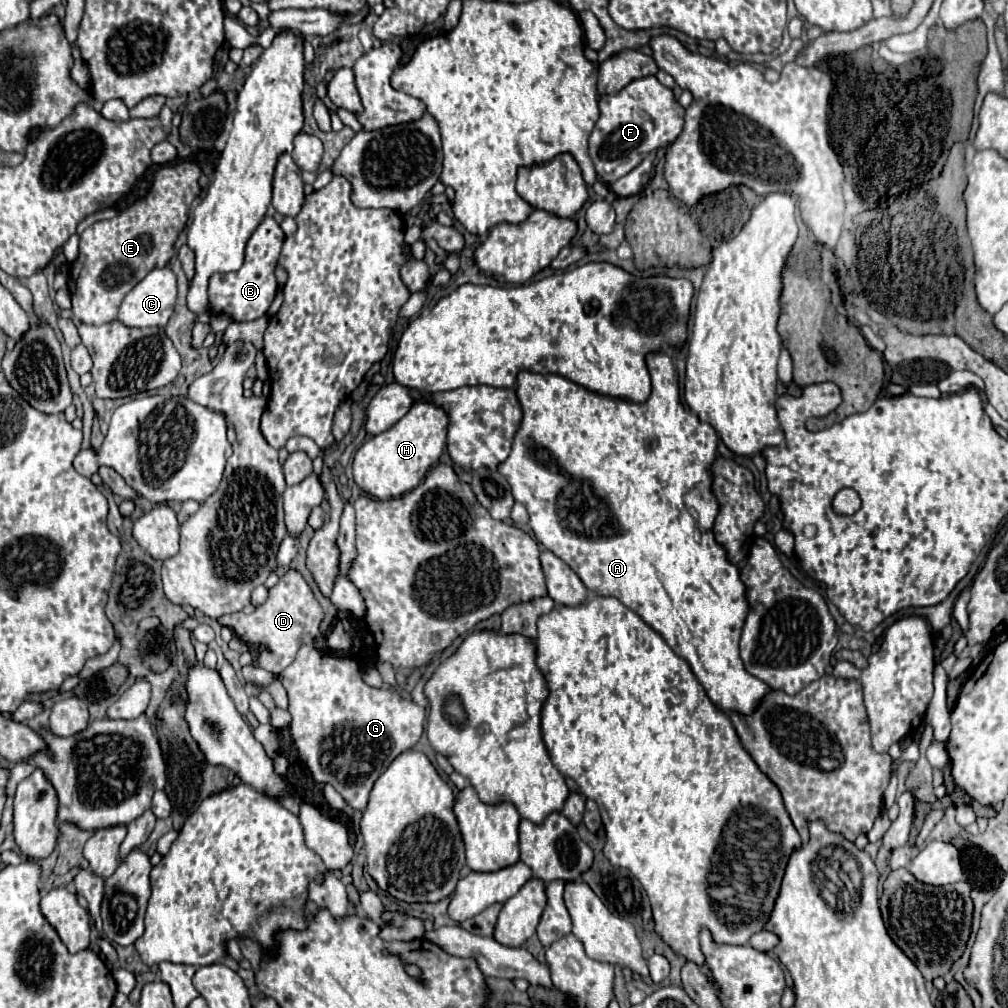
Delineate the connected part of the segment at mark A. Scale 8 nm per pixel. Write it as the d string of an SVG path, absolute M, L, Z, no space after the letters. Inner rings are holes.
M655 351L655 353L645 355L645 363L647 363L651 383L653 383L653 391L645 403L627 403L627 399L615 399L615 397L593 393L593 391L589 391L589 389L585 389L585 387L581 387L561 375L551 375L551 373L539 375L539 373L531 373L531 371L519 371L515 393L517 393L517 401L523 411L523 419L521 419L521 425L519 425L515 437L513 437L511 455L503 463L499 463L497 471L509 481L515 501L525 505L525 509L529 511L529 517L531 517L529 527L535 533L535 539L539 543L543 543L549 551L553 551L559 559L563 559L583 579L583 585L589 591L617 597L625 607L633 609L651 629L655 629L665 639L665 643L675 651L675 655L679 655L681 659L685 659L689 663L693 675L697 677L697 681L705 689L707 697L711 699L711 703L719 711L723 711L723 713L735 711L739 715L751 715L751 713L755 713L761 699L771 689L767 683L763 683L761 679L747 673L743 667L743 661L739 657L741 629L745 625L745 617L749 611L749 603L747 603L747 595L745 595L747 587L741 581L739 569L727 559L727 549L723 545L719 545L713 535L713 521L719 513L719 503L711 491L711 485L713 485L711 465L717 457L719 437L711 425L701 423L689 409L683 407L681 397L677 393L679 391L677 369L675 369L671 357L665 351Z

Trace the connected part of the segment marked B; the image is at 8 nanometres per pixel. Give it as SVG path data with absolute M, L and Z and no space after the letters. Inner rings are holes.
M265 217L247 243L243 267L235 273L211 277L211 283L209 283L211 309L217 313L229 313L235 321L251 321L251 319L263 317L269 305L273 303L273 297L277 291L275 265L279 261L283 241L285 241L285 233L281 231L279 223L273 217Z

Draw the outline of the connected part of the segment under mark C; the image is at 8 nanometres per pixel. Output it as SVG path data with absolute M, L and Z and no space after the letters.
M169 267L155 269L123 299L119 321L127 327L165 327L173 315L175 299L177 283L173 271Z

